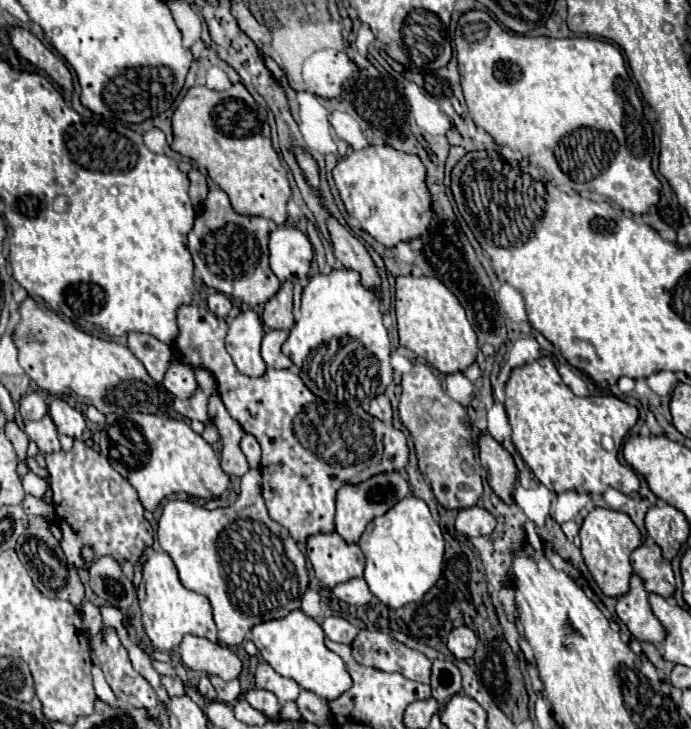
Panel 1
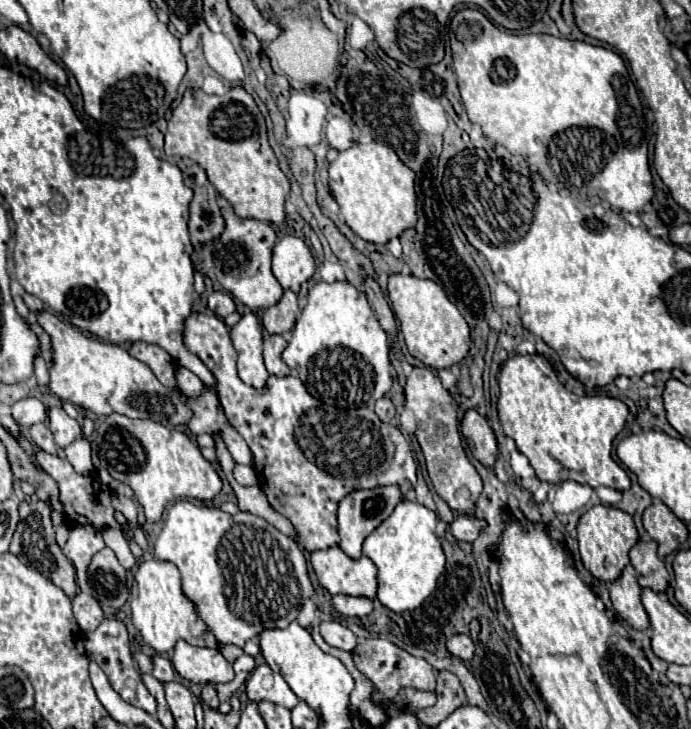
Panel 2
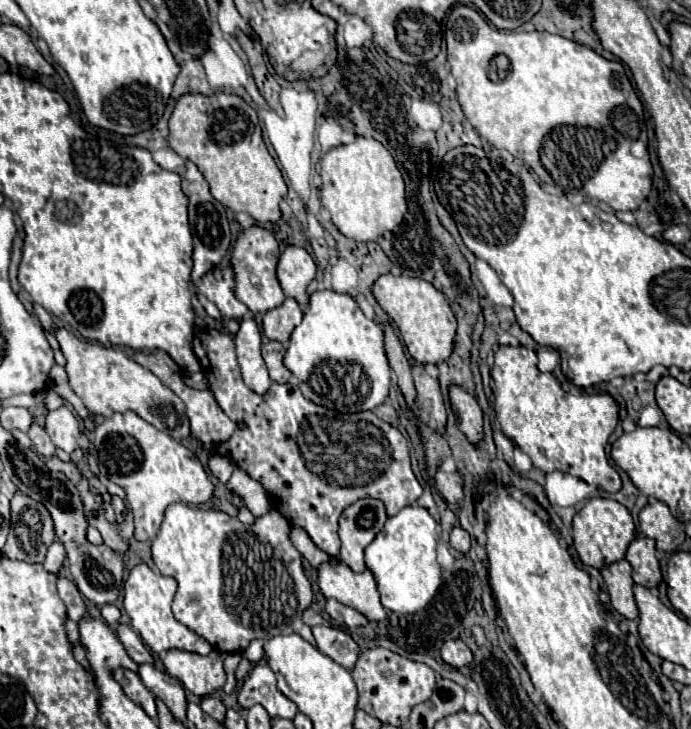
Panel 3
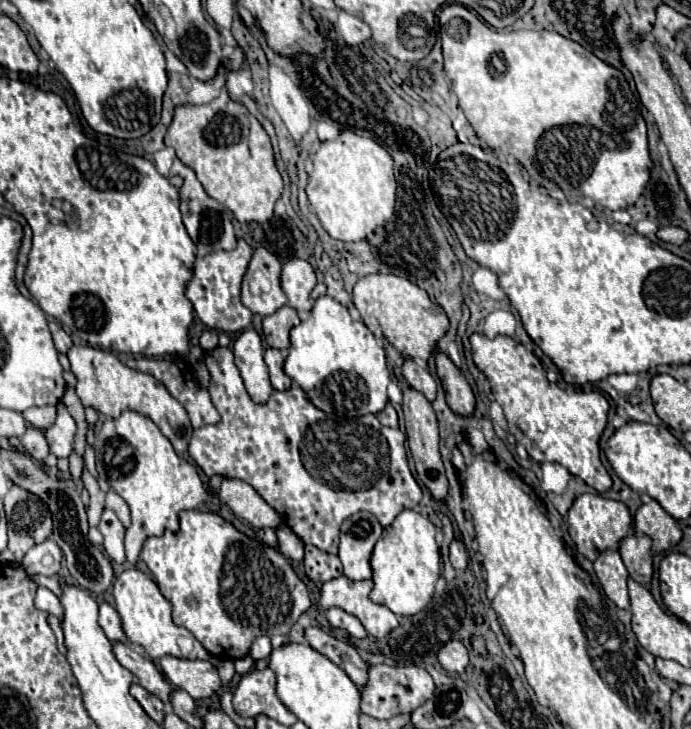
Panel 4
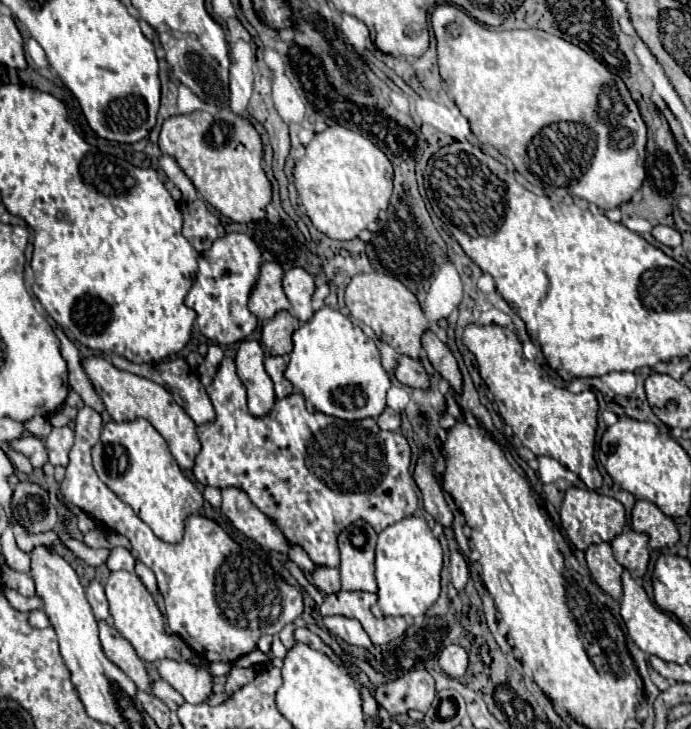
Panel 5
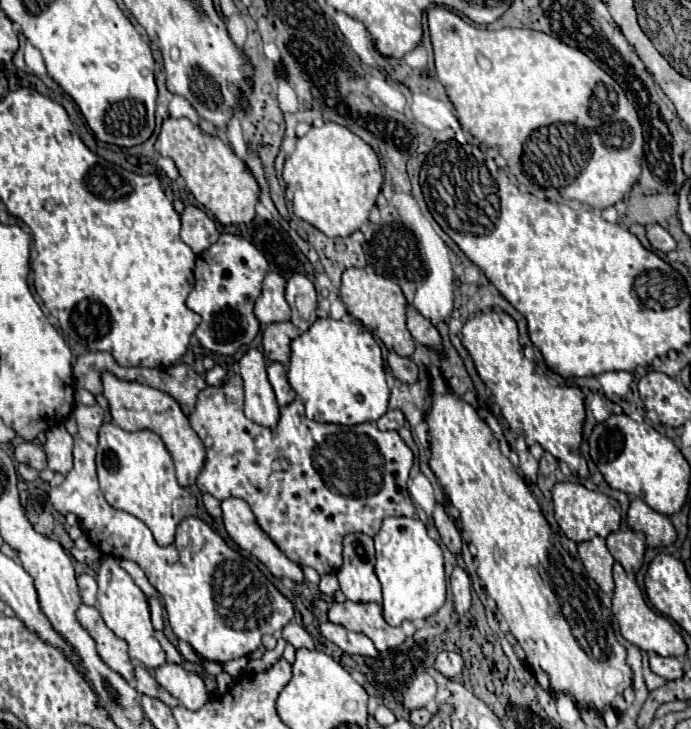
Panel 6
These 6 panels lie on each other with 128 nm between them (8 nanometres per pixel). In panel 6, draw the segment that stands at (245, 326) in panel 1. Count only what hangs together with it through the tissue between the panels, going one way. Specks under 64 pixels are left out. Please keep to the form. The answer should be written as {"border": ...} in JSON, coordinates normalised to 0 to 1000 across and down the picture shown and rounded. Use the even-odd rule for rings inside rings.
{"border":[[[370,477],[356,480],[344,497],[344,505],[356,535],[356,557],[353,557],[356,573],[362,573],[376,584],[397,587],[402,579],[405,562],[402,562],[399,543],[394,538],[394,529],[388,527],[382,486]]]}

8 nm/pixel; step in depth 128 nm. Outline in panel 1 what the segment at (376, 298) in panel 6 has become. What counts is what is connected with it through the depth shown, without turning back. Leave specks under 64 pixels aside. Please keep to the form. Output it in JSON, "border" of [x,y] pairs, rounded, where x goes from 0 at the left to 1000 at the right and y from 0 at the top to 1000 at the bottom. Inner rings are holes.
{"border":[[[576,379],[573,381],[573,436],[579,472],[616,491],[634,510],[671,510],[689,497],[689,455],[674,436],[674,425],[663,409],[631,381]]]}

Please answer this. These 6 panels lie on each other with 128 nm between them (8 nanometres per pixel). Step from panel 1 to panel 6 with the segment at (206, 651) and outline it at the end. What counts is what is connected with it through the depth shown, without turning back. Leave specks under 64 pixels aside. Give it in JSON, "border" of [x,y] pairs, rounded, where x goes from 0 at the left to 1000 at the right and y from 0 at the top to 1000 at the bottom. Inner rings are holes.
{"border":[[[234,911],[223,922],[232,941],[237,941],[252,957],[258,957],[272,974],[287,974],[301,960],[295,933],[284,922],[269,922],[260,911]]]}

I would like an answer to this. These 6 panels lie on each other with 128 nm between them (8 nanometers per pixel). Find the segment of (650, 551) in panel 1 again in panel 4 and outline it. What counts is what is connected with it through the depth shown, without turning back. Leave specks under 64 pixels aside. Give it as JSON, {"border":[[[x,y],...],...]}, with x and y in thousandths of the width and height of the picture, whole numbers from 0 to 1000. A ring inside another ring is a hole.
{"border":[[[923,730],[912,733],[897,743],[897,763],[912,785],[912,793],[918,793],[929,804],[941,804],[946,790],[941,749],[944,749],[944,741]]]}

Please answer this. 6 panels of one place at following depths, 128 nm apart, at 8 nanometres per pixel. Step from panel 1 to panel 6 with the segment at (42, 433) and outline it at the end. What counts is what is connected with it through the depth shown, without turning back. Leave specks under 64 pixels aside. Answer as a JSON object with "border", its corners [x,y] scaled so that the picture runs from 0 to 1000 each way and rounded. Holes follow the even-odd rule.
{"border":[[[32,604],[32,606],[20,615],[20,628],[23,628],[26,634],[35,634],[35,636],[52,642],[55,647],[67,642],[67,620],[64,620],[61,612],[52,609],[52,606],[38,606],[38,604]]]}

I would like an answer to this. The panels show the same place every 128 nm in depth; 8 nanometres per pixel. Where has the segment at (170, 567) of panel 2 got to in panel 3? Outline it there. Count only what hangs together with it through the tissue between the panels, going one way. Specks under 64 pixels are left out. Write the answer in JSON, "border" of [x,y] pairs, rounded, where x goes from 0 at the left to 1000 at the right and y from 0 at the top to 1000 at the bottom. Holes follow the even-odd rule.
{"border":[[[211,774],[194,776],[179,801],[179,837],[188,845],[191,861],[203,870],[205,881],[223,897],[234,897],[249,889],[260,889],[260,892],[272,892],[284,897],[307,894],[307,886],[292,872],[287,872],[281,864],[275,864],[272,859],[266,859],[263,853],[252,848],[249,834],[246,834],[252,812],[255,812],[255,796],[249,790],[237,790]]]}

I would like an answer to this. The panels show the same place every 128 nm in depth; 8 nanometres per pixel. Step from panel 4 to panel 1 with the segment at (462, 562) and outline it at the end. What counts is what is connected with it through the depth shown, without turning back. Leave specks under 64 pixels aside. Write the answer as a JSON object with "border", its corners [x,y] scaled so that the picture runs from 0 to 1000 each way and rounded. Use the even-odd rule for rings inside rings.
{"border":[[[695,691],[666,700],[663,711],[660,711],[660,727],[680,738],[712,733],[715,722],[718,722],[718,711]]]}

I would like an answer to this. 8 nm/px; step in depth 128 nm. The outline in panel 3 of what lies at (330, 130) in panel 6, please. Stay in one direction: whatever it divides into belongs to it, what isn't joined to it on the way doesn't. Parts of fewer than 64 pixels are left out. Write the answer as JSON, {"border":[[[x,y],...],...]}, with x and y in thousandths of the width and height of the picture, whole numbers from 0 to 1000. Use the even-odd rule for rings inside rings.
{"border":[[[515,189],[509,198],[480,203],[466,217],[466,283],[478,288],[483,310],[498,324],[521,332],[544,332],[556,316],[582,307],[590,288],[588,250],[567,219],[567,211],[544,192]]]}

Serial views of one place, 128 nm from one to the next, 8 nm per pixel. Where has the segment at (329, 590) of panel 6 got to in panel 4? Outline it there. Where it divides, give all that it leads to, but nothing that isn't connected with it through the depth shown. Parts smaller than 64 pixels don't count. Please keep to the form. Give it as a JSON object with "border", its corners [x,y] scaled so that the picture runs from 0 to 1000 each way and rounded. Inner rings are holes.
{"border":[[[452,746],[440,749],[440,779],[443,779],[446,793],[454,798],[472,798],[472,796],[495,787],[492,765],[483,760],[475,760]]]}

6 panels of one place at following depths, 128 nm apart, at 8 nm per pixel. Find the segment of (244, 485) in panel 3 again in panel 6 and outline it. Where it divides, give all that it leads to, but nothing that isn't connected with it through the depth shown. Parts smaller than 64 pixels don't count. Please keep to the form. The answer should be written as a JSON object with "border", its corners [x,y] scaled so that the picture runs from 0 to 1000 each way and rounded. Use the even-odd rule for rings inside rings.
{"border":[[[327,683],[321,689],[321,713],[336,735],[336,741],[350,752],[365,757],[397,790],[414,790],[425,798],[437,798],[440,787],[431,774],[417,768],[402,749],[388,738],[388,733],[373,722],[362,694],[347,683]]]}

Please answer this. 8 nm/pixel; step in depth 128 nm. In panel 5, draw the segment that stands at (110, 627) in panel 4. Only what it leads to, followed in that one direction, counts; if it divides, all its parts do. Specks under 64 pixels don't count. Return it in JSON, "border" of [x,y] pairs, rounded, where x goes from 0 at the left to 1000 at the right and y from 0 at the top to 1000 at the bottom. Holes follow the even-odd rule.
{"border":[[[133,798],[124,807],[124,818],[127,818],[127,826],[130,826],[133,837],[136,837],[136,845],[142,850],[156,850],[159,848],[159,834],[156,834],[156,823],[153,823],[153,815],[151,815],[148,801]]]}

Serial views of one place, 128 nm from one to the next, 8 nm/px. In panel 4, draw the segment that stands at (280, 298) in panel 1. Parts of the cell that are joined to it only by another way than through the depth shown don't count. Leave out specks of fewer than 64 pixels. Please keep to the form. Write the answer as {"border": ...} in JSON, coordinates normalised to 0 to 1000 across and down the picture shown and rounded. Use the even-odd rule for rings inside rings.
{"border":[[[423,420],[402,422],[397,431],[382,436],[385,472],[394,477],[402,477],[402,480],[417,480],[420,477],[417,455],[428,444],[434,444],[434,436]]]}

